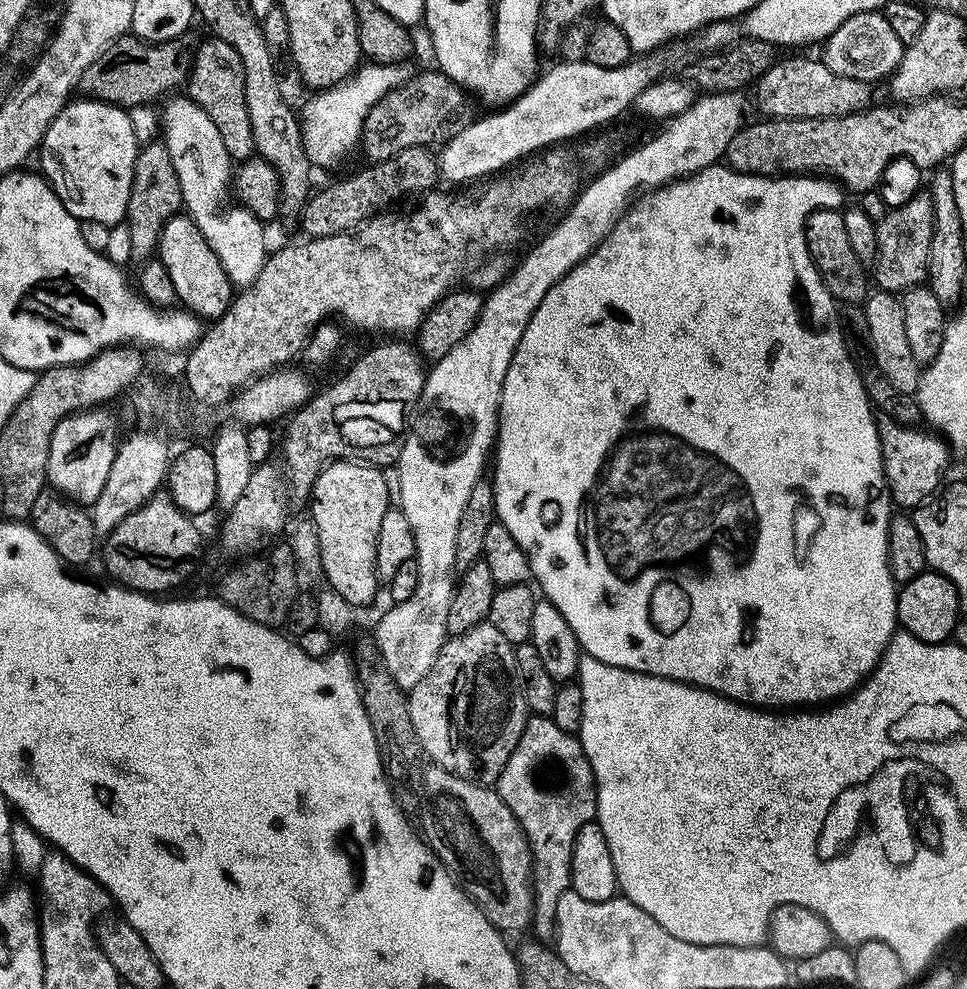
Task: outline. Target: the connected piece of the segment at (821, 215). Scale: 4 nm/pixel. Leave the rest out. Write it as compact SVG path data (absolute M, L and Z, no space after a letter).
M815 208L806 218L804 233L810 258L832 299L841 305L863 305L870 295L870 276L866 271L866 265L860 261L858 254L854 254L850 246L843 211L834 208Z

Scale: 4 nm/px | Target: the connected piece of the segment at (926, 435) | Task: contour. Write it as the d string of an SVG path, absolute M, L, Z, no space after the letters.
M883 414L876 416L876 429L891 503L900 510L915 510L933 499L946 480L944 475L948 472L950 453L948 441L927 427L903 424Z

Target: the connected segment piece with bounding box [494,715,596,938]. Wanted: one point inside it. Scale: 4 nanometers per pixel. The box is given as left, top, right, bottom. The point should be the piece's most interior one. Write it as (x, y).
(548, 783)

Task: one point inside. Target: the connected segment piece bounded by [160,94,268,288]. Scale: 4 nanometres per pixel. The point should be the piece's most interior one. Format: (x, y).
(205, 169)

